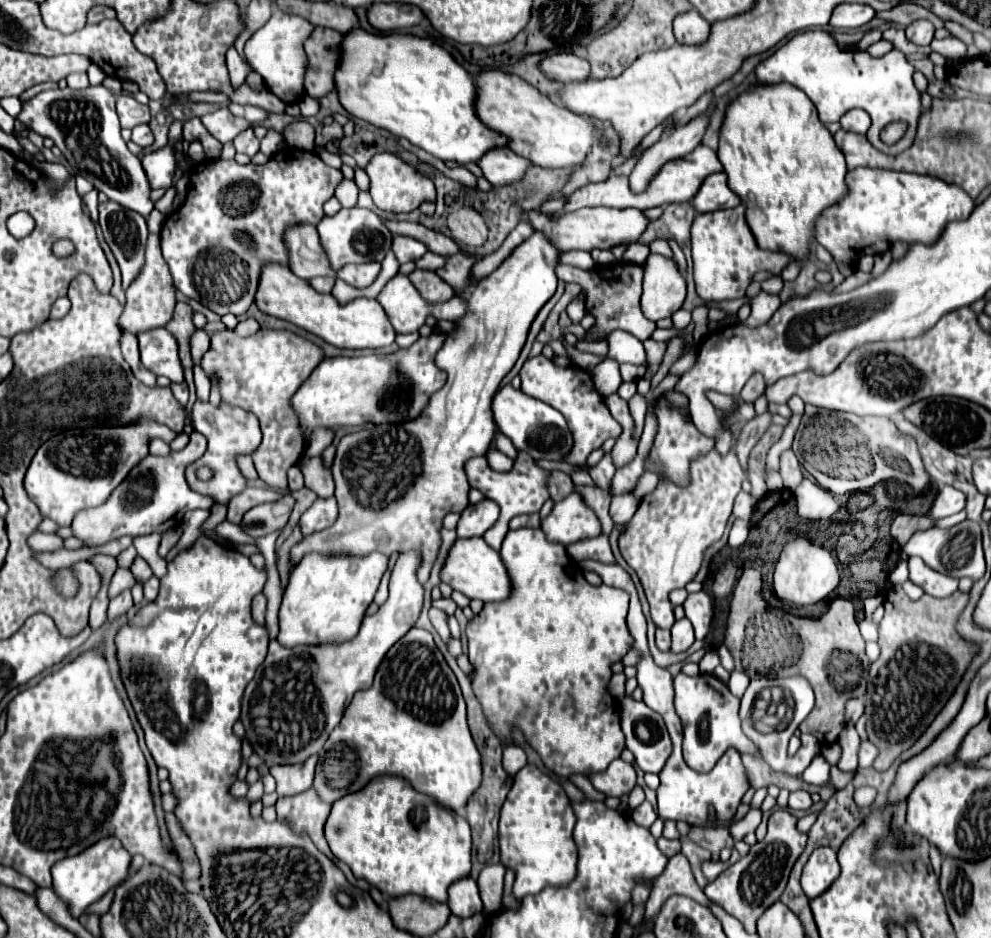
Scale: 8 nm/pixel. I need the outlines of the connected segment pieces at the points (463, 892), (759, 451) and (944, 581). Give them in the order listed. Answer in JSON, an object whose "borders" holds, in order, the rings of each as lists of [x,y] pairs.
{"borders":[[[[462,877],[450,885],[448,891],[448,907],[458,917],[472,917],[482,911],[482,901],[478,893],[478,885],[472,877]]],[[[770,425],[768,431],[760,437],[760,441],[754,445],[748,457],[748,479],[752,483],[752,497],[760,499],[768,489],[764,483],[764,463],[766,463],[766,453],[772,447],[774,441],[778,441],[782,435],[780,425]]],[[[910,557],[908,559],[908,571],[910,571],[910,581],[918,587],[924,589],[924,593],[932,597],[950,597],[958,589],[958,579],[946,577],[930,567],[924,565],[920,557]]]]}

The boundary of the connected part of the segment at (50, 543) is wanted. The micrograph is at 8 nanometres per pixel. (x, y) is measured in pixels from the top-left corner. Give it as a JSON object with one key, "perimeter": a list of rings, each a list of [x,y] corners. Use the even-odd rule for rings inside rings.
{"perimeter":[[[32,533],[28,537],[28,547],[32,551],[56,551],[62,549],[62,539],[54,533]]]}

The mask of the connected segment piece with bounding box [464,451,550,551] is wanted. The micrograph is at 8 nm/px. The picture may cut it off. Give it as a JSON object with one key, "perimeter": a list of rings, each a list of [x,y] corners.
{"perimeter":[[[518,451],[518,457],[516,457],[516,463],[514,463],[514,469],[510,473],[500,473],[492,470],[485,456],[474,457],[465,464],[466,477],[468,477],[468,483],[470,487],[478,489],[486,499],[492,499],[500,505],[500,517],[496,521],[494,527],[490,527],[482,537],[484,541],[492,547],[492,549],[500,549],[502,545],[502,539],[504,535],[508,533],[508,523],[512,517],[516,515],[522,515],[522,513],[538,513],[544,505],[546,499],[550,499],[548,495],[548,477],[550,477],[550,471],[542,469],[536,465],[536,461],[524,453],[524,451]]]}

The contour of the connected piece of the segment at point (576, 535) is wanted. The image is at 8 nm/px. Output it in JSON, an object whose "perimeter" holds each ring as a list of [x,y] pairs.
{"perimeter":[[[572,491],[566,499],[558,501],[552,513],[542,519],[542,531],[552,543],[570,545],[582,539],[600,535],[600,521],[594,511]]]}

